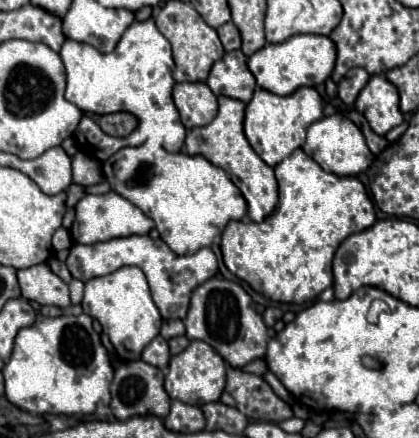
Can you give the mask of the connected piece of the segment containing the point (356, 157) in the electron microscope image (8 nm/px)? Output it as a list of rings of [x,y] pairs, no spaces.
[[[333,114],[333,116],[325,116],[319,122],[311,124],[307,130],[307,140],[303,150],[315,160],[319,162],[325,170],[337,174],[337,176],[355,176],[365,172],[371,162],[373,162],[373,154],[367,148],[365,136],[361,134],[361,130],[343,114]]]

